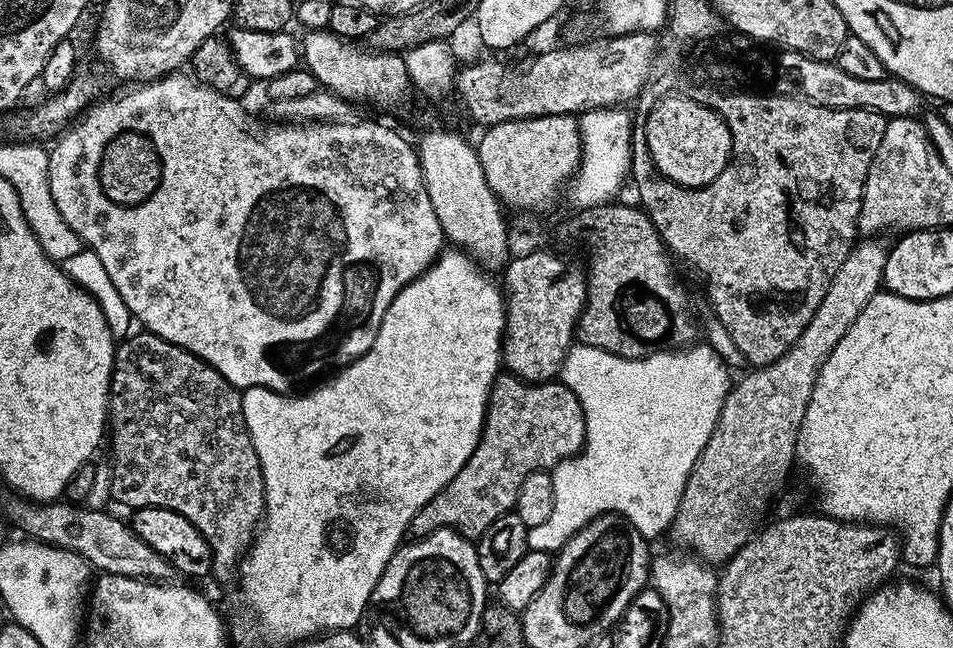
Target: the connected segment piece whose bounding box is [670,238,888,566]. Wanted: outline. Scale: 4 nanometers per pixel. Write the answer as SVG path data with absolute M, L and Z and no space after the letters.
M864 238L853 244L846 262L838 266L838 274L834 274L830 290L826 290L826 298L822 298L822 306L814 310L814 318L810 318L798 342L794 342L794 346L790 346L790 350L786 350L786 354L782 354L782 358L773 364L753 367L748 370L752 372L746 373L737 384L735 381L729 387L726 402L718 414L718 422L710 434L710 442L706 442L698 462L694 462L694 470L690 470L690 478L686 478L676 519L672 521L670 529L670 535L678 543L685 544L688 547L685 549L691 550L709 565L723 565L750 539L757 527L756 519L768 508L772 492L778 491L787 482L788 467L792 460L794 464L797 459L796 439L806 414L806 406L810 402L810 394L814 394L816 375L826 358L830 358L834 346L842 342L842 334L854 326L854 318L862 314L866 302L870 302L870 298L881 291L888 257L888 248L882 241L880 238Z

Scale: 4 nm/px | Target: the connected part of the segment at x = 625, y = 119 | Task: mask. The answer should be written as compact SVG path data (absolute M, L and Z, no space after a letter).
M620 106L594 108L579 117L581 134L580 166L566 188L568 200L576 210L607 204L629 179L632 170L633 117Z

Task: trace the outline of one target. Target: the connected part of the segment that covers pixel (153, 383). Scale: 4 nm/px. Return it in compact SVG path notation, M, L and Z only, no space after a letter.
M147 330L133 333L123 339L116 348L114 366L111 374L111 396L109 397L109 427L114 434L112 440L112 500L117 504L125 504L128 510L137 508L169 508L194 522L206 538L206 542L212 551L211 579L221 580L228 584L237 579L240 571L240 561L248 554L252 542L256 538L258 525L264 519L264 475L261 463L258 462L257 451L254 450L253 440L249 436L248 427L245 424L245 411L242 410L242 394L228 379L218 374L216 370L193 352L169 342L161 336Z

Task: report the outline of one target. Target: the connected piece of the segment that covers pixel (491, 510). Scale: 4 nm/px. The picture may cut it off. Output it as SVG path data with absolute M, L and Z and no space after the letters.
M501 374L496 377L488 395L488 409L484 412L484 428L480 432L480 441L470 454L466 466L454 474L454 478L410 522L407 535L412 540L421 540L424 536L448 528L467 540L477 541L480 535L489 528L502 514L513 511L516 507L518 490L526 478L535 472L547 472L564 460L569 460L584 446L586 422L584 411L578 398L562 382L545 382L531 384L521 376Z

